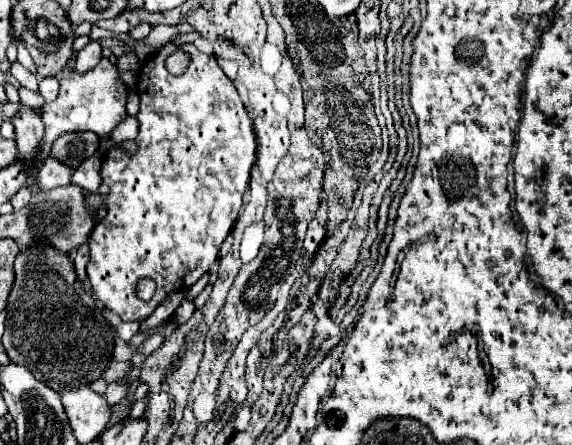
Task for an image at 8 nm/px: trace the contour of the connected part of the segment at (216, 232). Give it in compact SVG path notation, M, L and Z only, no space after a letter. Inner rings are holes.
M168 44L164 46L152 60L148 60L140 72L138 72L138 94L140 94L140 112L138 112L138 120L140 120L140 132L136 136L136 144L138 144L138 154L134 156L126 156L124 152L118 152L118 150L112 150L104 156L104 164L102 164L102 180L104 184L110 186L110 194L108 196L98 196L98 198L90 198L90 194L86 196L86 204L90 208L90 212L94 214L98 210L100 204L106 204L108 206L108 214L102 218L102 220L96 220L96 226L92 230L92 236L90 236L90 262L86 266L86 272L88 272L88 280L92 284L92 292L98 296L98 300L104 302L104 306L112 312L116 312L124 322L134 322L134 320L144 320L146 316L150 316L154 312L154 308L174 290L178 288L190 288L204 272L210 270L210 266L216 262L218 258L218 250L224 242L224 238L228 236L228 232L232 230L234 226L234 220L238 216L238 210L242 206L242 194L246 190L246 184L248 184L248 178L250 178L250 168L256 160L256 140L254 140L254 132L252 132L252 126L250 126L250 120L248 120L248 114L244 110L244 104L232 84L232 80L226 78L226 74L222 72L222 68L218 66L216 58L214 56L206 56L202 54L194 44L182 44L182 46L176 46L176 44ZM176 50L182 50L190 56L190 64L186 68L186 72L182 76L172 76L168 74L164 62L166 58L176 52ZM144 278L152 278L156 282L156 294L152 296L150 302L142 302L136 294L136 286L140 280Z

